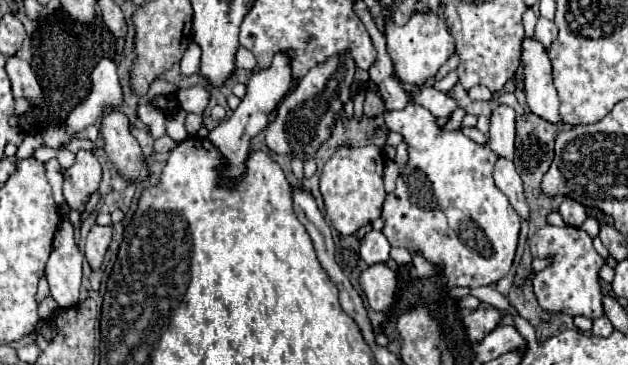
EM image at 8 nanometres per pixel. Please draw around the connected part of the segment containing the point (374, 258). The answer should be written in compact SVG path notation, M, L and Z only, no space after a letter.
M371 230L361 238L361 258L367 264L377 264L377 262L387 262L389 260L389 242L383 232Z

